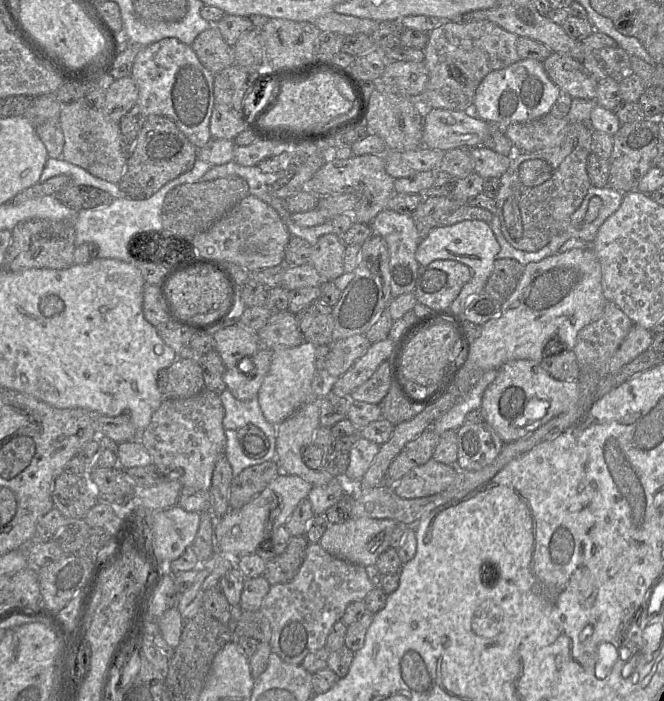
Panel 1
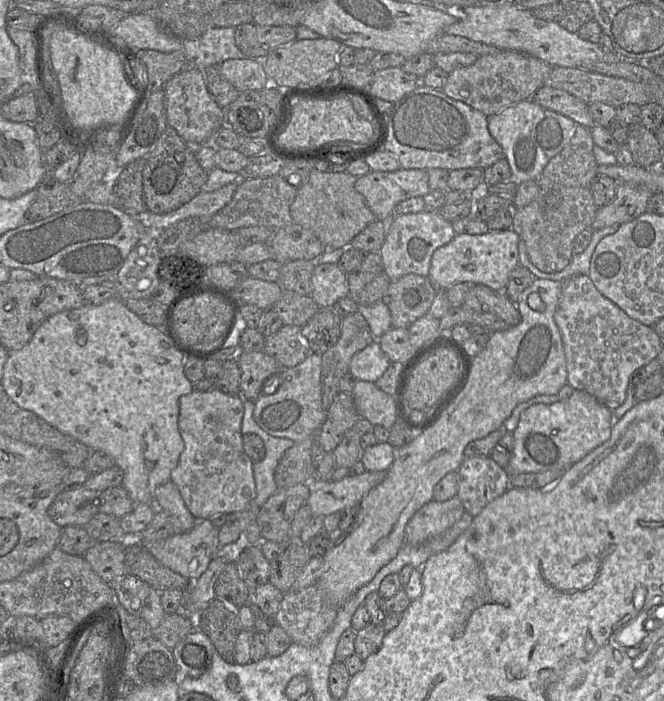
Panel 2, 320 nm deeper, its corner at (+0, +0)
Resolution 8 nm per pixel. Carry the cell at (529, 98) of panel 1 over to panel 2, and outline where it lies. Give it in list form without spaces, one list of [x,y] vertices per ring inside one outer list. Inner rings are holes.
[[[532,99],[488,116],[489,132],[502,147],[511,168],[512,178],[517,183],[537,181],[548,162],[568,144],[576,125],[572,119],[543,108]]]

